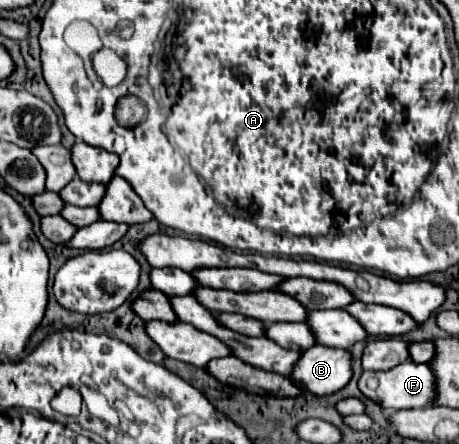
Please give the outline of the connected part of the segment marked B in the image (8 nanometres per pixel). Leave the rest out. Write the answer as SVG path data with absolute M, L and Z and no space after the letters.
M311 347L303 351L297 371L291 375L305 391L331 395L341 391L353 377L353 355L347 349Z

